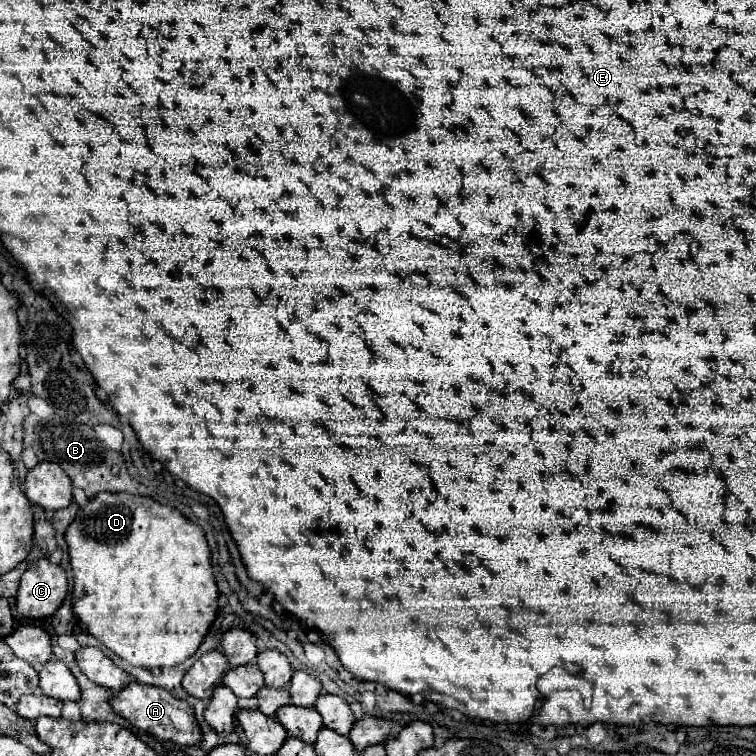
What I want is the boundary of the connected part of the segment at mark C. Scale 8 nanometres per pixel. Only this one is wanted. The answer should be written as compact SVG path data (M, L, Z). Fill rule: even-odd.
M36 559L30 563L20 579L16 609L30 619L46 619L62 605L68 593L68 579L60 565L52 565L48 559Z

